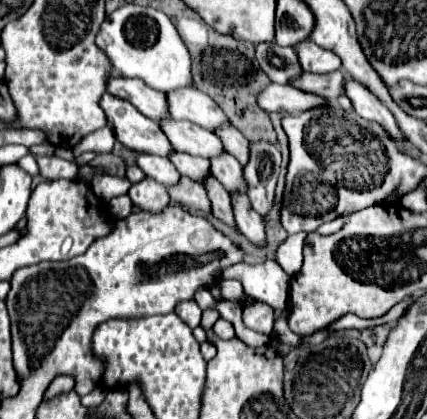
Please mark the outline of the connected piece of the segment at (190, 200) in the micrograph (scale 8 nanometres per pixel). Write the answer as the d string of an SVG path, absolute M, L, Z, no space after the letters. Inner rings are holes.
M182 177L182 185L178 185L178 189L168 189L170 197L184 205L184 207L194 207L206 215L212 215L212 205L210 205L210 199L208 199L208 193L202 185L190 181L188 177Z

